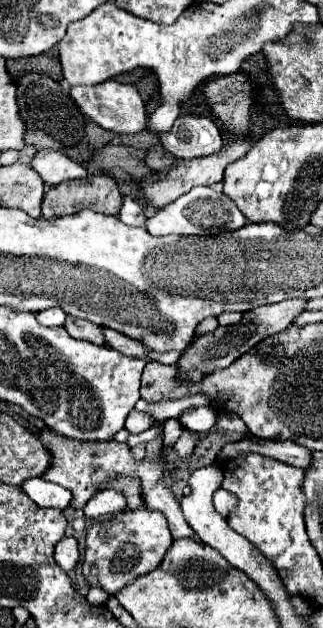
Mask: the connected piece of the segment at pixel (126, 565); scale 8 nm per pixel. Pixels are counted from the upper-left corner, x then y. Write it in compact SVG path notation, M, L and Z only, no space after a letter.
M146 507L128 513L122 511L110 519L96 523L86 533L88 535L82 573L90 585L102 587L108 595L114 595L116 589L122 589L128 581L134 581L138 575L144 575L160 565L166 549L172 545L166 517Z

